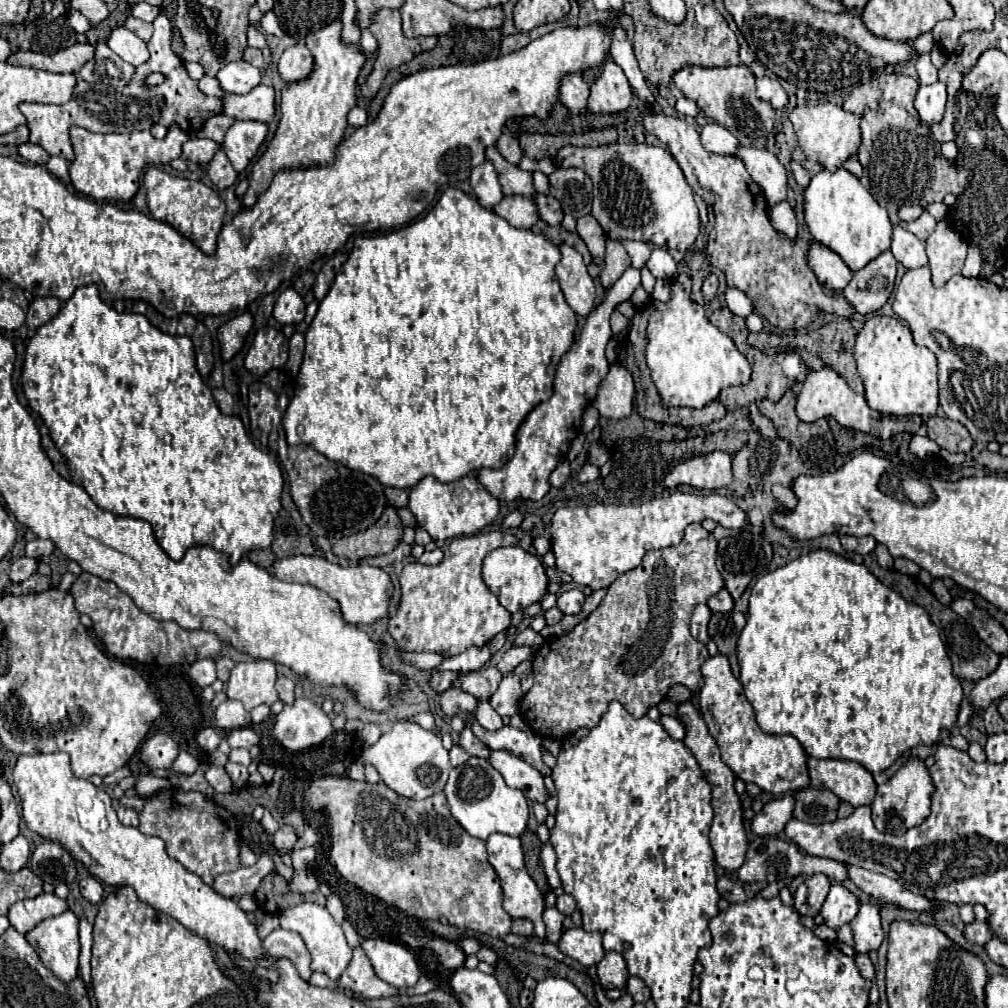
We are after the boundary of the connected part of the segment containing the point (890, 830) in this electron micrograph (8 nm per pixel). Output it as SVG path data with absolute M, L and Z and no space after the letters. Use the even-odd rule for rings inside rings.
M907 758L907 762L895 772L895 776L877 788L877 796L871 804L873 824L879 832L885 834L903 834L913 826L921 826L931 812L931 798L935 794L933 778L929 776L929 768L921 758Z

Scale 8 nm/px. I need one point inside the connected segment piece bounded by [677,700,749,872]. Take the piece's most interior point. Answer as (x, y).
(729, 842)

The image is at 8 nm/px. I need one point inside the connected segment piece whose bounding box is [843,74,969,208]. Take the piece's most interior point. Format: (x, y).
(904, 164)

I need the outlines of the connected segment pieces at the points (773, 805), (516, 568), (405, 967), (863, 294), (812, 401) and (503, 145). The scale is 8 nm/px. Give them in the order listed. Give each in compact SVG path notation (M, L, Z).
M783 796L783 798L771 800L753 818L753 822L751 822L753 832L759 836L773 836L773 834L783 832L785 824L793 818L793 808L795 808L793 796Z
M521 546L495 548L493 552L489 552L483 560L483 580L489 590L499 598L501 606L511 614L527 608L533 602L539 602L547 592L547 576L541 560L525 552Z
M377 938L377 940L365 940L361 948L369 956L375 974L395 988L403 990L415 986L417 980L421 978L421 968L415 956L401 944Z
M887 250L853 274L851 282L843 290L843 296L855 306L859 314L871 314L879 310L891 296L895 272L897 260Z
M829 366L821 368L821 370L811 370L803 382L803 390L797 396L797 416L803 422L815 422L819 418L827 418L833 416L841 426L845 428L853 428L859 432L871 432L879 438L891 438L899 432L907 432L909 430L909 420L907 418L893 418L893 416L885 416L881 412L875 412L867 406L865 396L855 394L849 384Z
M503 134L503 136L497 140L497 150L499 150L501 156L503 156L507 162L511 162L511 164L517 164L517 162L521 160L521 156L523 156L517 138L515 138L515 136L509 136L509 134Z

